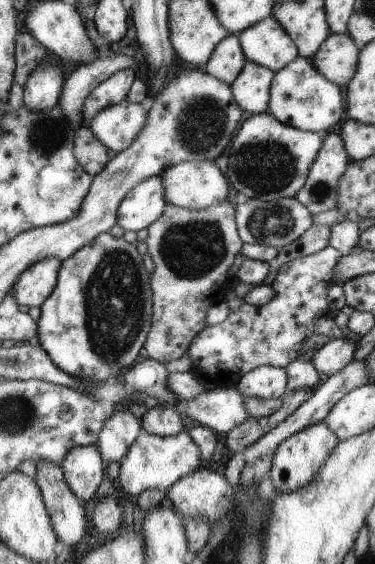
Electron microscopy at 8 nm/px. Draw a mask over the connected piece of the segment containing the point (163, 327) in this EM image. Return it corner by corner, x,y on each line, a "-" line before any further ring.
227,199
201,209
187,209
166,203
160,216
147,226
147,253
154,264
149,274
153,298
151,325
142,345
148,359
164,365
182,356
194,335
198,335
206,326
206,310
226,296
224,286
228,282
229,268
243,245
237,233
234,213

